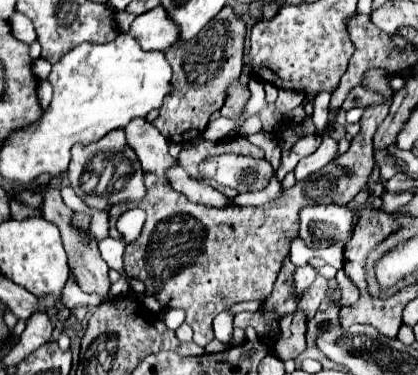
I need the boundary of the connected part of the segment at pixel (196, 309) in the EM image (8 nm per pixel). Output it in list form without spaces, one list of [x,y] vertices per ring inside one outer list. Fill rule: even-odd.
[[[382,69],[369,70],[361,86],[383,93],[387,101],[365,109],[361,117],[361,133],[351,141],[345,155],[307,179],[297,181],[291,189],[281,189],[281,197],[273,203],[269,201],[259,207],[207,207],[191,203],[185,195],[177,193],[167,179],[145,173],[145,197],[141,201],[123,201],[111,207],[113,237],[119,235],[115,221],[123,211],[135,207],[145,209],[147,219],[143,231],[125,251],[125,271],[129,277],[143,281],[147,285],[145,293],[155,295],[161,307],[187,311],[187,323],[195,333],[193,341],[197,345],[205,347],[215,339],[211,323],[223,309],[241,301],[267,299],[283,259],[289,253],[289,245],[297,237],[301,209],[315,203],[347,205],[363,189],[363,183],[367,183],[375,167],[373,135],[389,113],[393,93],[389,89],[389,75]]]

